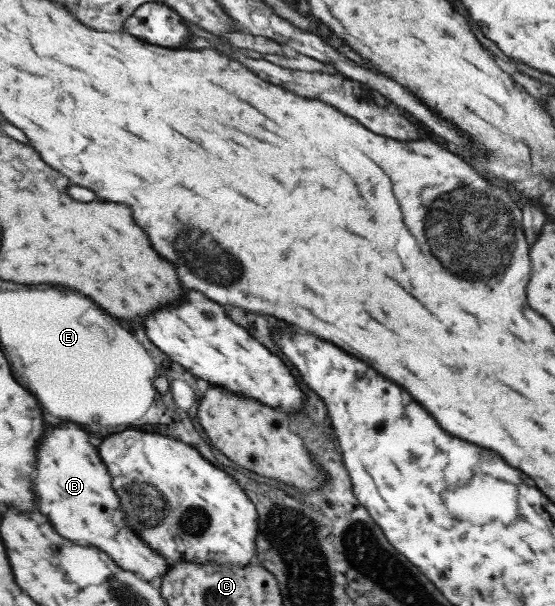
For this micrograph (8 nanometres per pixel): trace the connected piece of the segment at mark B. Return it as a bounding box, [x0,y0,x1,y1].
[37,423,171,583]

